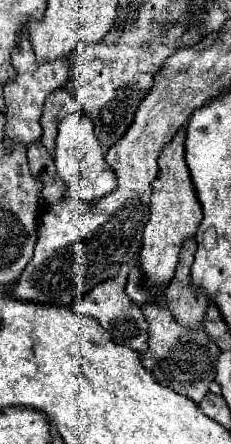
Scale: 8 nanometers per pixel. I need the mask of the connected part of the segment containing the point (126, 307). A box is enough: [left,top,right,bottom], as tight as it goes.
[74,266,148,352]

